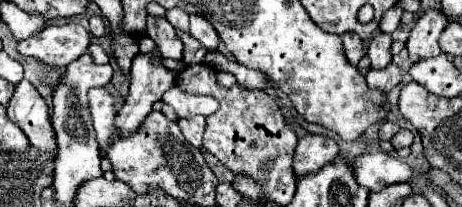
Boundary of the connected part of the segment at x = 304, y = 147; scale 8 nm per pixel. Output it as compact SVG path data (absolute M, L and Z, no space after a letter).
M306 134L298 140L294 152L294 172L296 176L306 176L310 172L316 172L336 154L338 154L338 144L334 138L320 134Z

